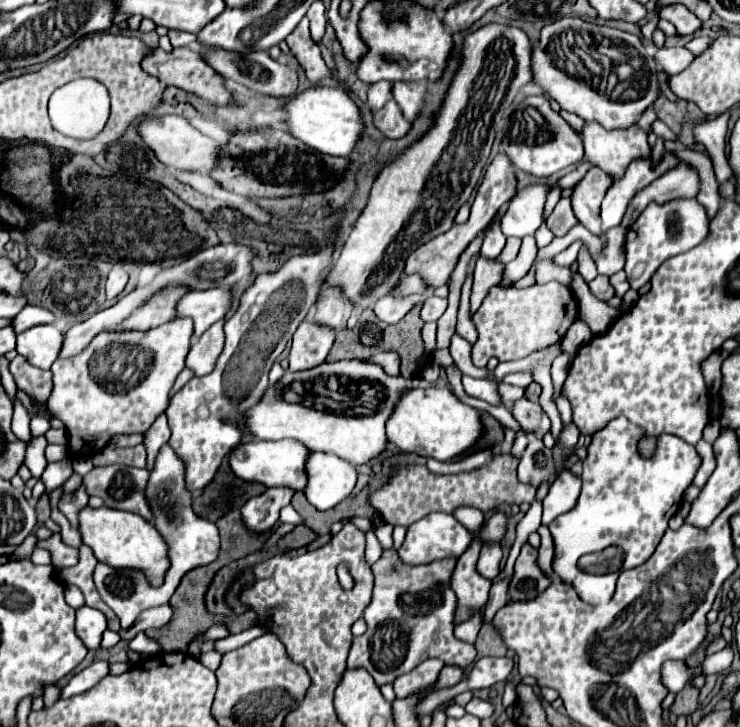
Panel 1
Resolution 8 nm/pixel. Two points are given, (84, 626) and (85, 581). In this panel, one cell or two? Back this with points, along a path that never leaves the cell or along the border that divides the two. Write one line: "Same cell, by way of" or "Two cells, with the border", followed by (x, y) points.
Two cells, with the border (85, 605), (92, 606), (97, 610), (101, 610), (101, 612), (103, 612), (103, 614), (105, 614), (106, 616), (108, 628)

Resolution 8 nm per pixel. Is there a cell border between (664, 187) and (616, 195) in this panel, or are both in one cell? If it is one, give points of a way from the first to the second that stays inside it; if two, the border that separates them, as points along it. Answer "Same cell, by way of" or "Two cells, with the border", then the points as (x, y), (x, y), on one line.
Two cells, with the border (621, 225), (623, 216), (627, 211), (627, 206), (639, 190), (658, 180), (664, 173), (668, 172), (668, 169), (676, 168), (676, 165), (684, 163)

